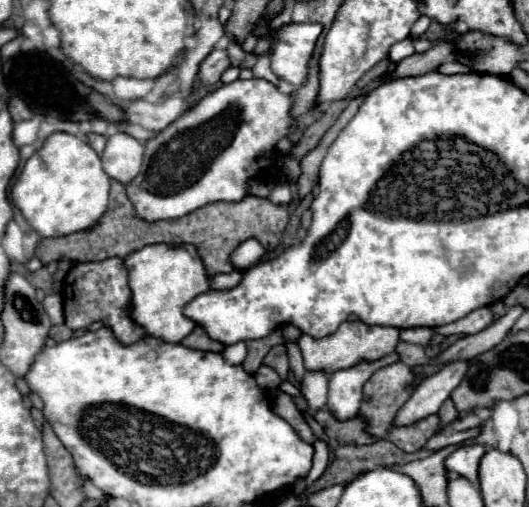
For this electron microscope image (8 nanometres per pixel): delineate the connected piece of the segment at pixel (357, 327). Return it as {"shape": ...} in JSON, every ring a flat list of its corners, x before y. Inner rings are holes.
{"shape":[[344,321,334,333,320,337,320,339,314,339,310,335,302,335,298,339,298,345,302,349,306,369,334,373,338,369,346,369,346,367,356,365,360,359,374,361,374,359,380,359,384,355,394,353,396,345,398,345,398,335,400,335,400,331,394,327,378,327,378,325,372,327,362,321]]}

